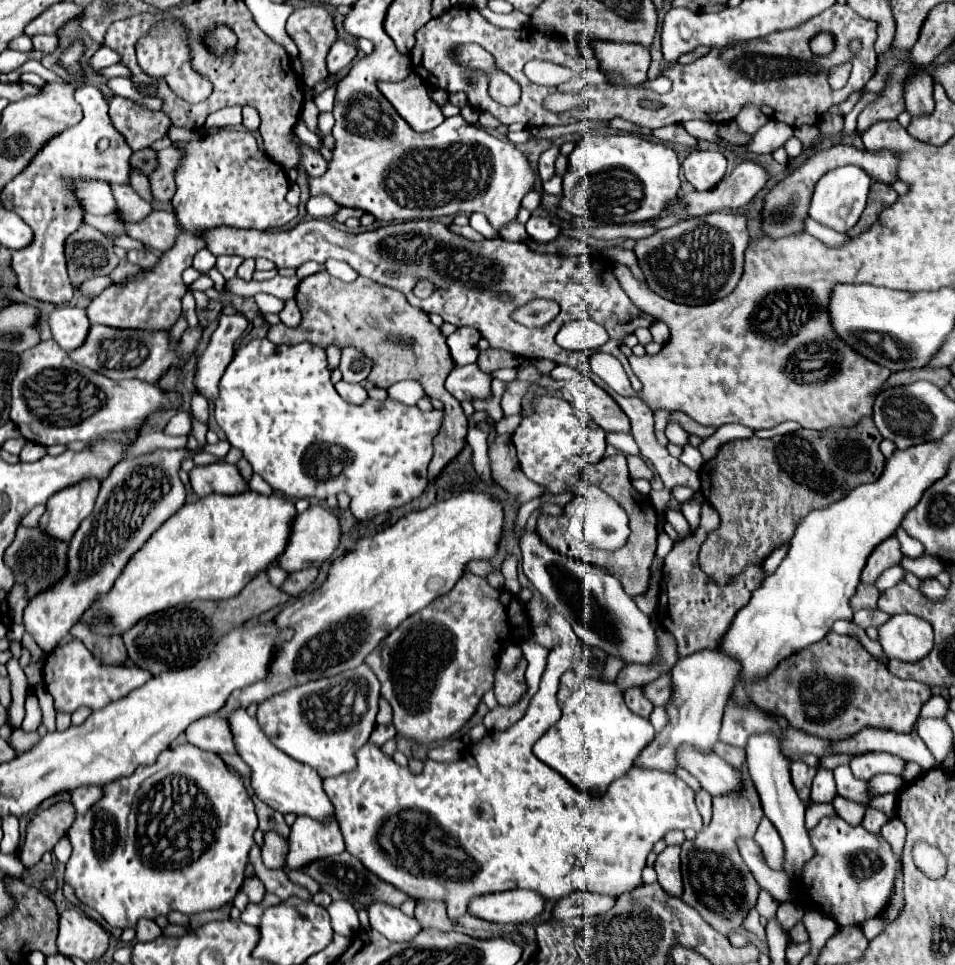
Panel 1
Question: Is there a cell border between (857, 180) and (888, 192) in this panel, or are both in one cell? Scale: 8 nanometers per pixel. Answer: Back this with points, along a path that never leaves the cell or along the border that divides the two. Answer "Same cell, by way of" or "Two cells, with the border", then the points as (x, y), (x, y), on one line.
Two cells, with the border (846, 233), (856, 225), (856, 222), (859, 222), (860, 216), (865, 210), (870, 186), (873, 184), (873, 181)

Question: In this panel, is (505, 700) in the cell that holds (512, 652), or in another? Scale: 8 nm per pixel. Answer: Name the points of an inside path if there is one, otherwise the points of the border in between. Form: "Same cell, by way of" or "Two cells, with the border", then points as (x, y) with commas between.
Two cells, with the border (499, 669), (505, 671), (513, 670), (515, 669), (516, 664), (518, 664), (518, 662), (520, 661), (520, 658), (523, 657)

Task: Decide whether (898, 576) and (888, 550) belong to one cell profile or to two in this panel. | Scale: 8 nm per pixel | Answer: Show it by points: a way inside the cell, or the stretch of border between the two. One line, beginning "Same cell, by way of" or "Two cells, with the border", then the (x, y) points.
Two cells, with the border (875, 585), (876, 580), (888, 568), (900, 565)

